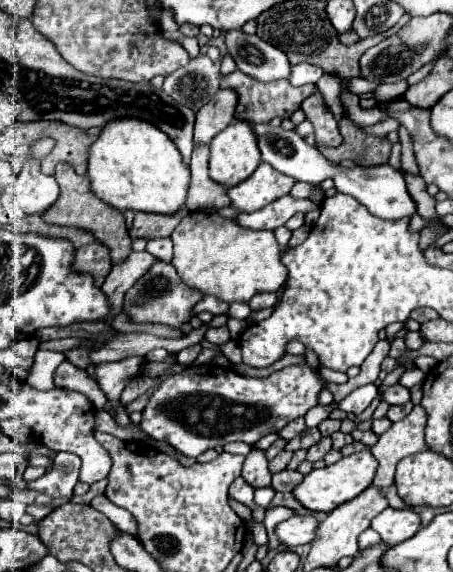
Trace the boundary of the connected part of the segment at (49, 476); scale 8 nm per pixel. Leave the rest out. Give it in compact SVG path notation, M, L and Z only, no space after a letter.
M58 453L54 457L52 469L34 483L28 483L30 489L46 493L50 497L72 497L72 489L78 483L80 459L72 453Z

